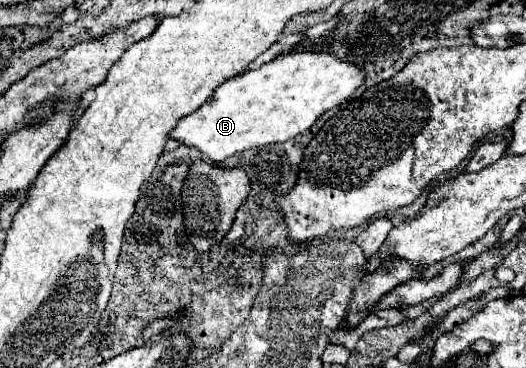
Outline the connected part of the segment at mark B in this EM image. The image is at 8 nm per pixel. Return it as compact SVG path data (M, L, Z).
M279 54L261 68L245 70L223 82L203 106L177 122L169 138L183 146L197 148L219 164L237 152L287 142L297 134L303 134L321 114L345 102L363 84L363 78L363 70L331 54Z

